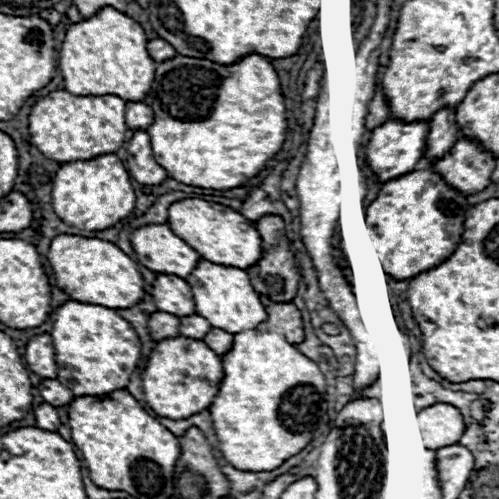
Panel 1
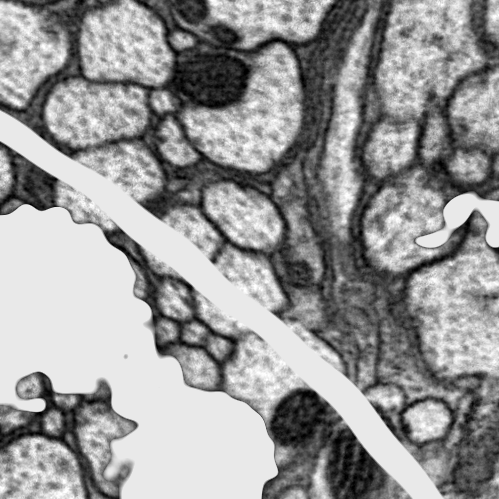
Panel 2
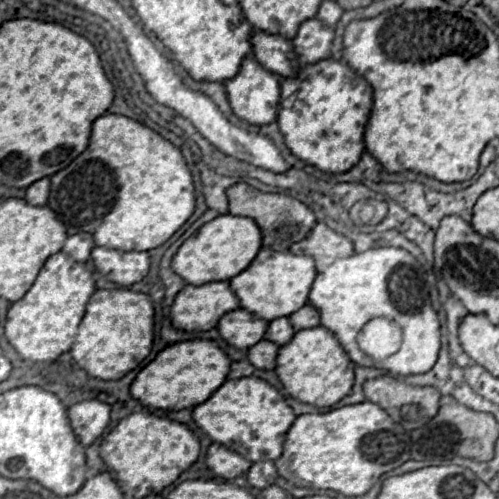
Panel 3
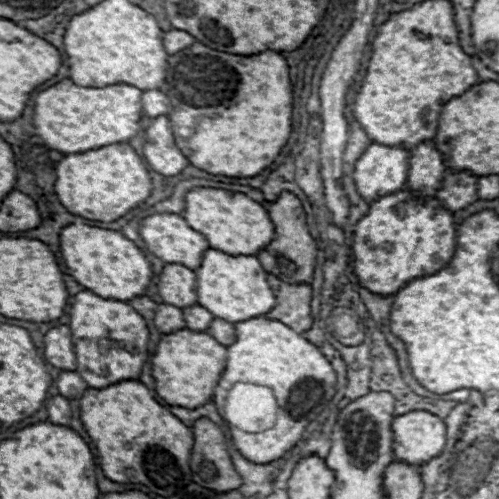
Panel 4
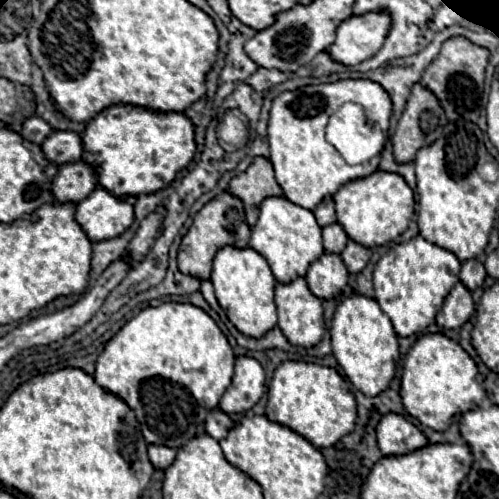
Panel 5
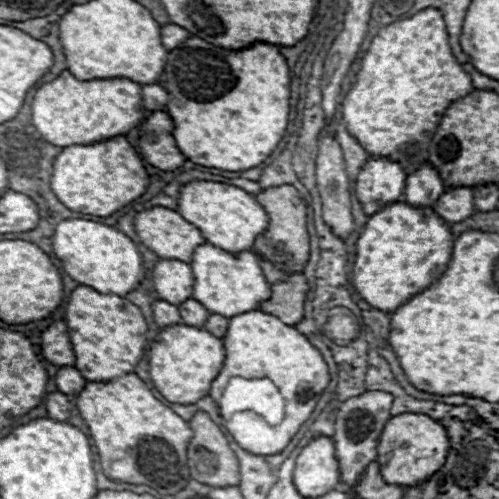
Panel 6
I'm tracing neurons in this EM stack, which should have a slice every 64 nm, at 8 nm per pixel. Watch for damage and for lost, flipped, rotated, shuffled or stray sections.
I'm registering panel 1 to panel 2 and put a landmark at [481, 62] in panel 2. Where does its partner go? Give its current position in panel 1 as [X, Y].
[497, 67]

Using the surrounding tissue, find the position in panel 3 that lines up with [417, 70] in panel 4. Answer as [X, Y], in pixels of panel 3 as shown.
[196, 10]

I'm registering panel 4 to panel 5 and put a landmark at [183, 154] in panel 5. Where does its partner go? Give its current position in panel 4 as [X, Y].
[363, 275]

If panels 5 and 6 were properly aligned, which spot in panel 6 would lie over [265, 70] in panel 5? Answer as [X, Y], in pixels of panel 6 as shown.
[360, 392]

